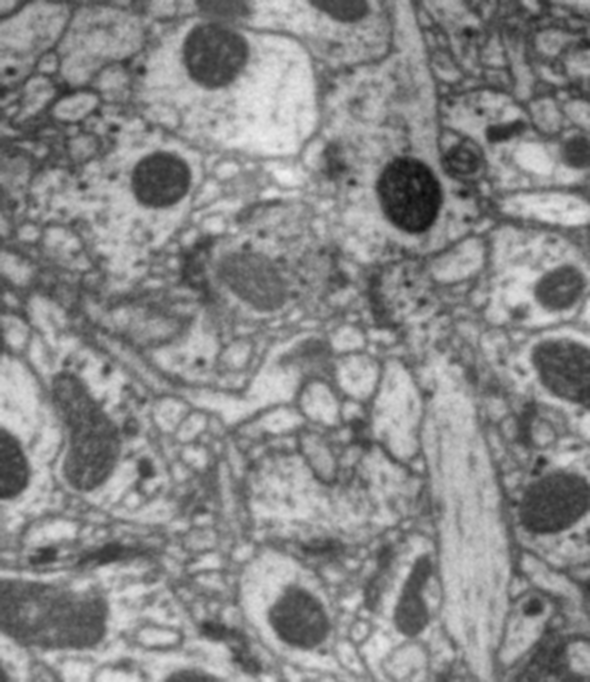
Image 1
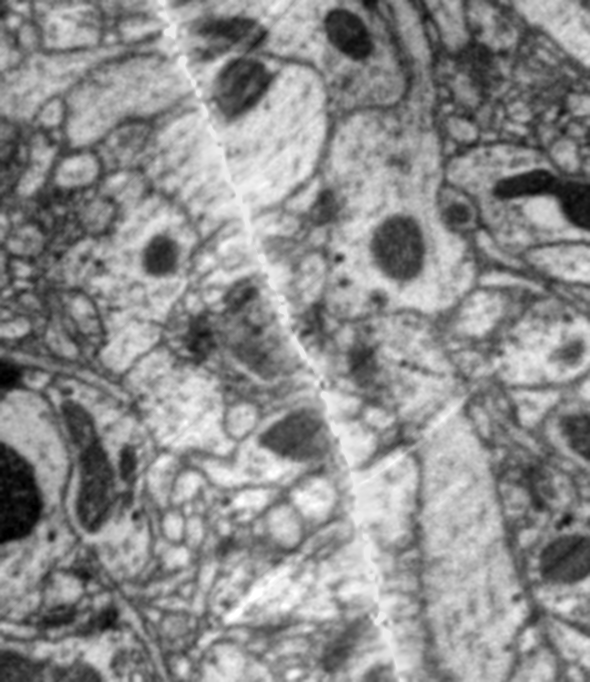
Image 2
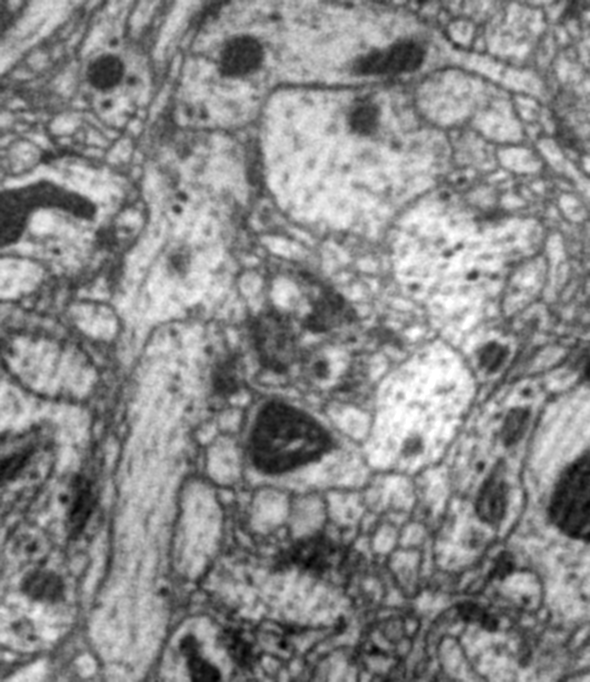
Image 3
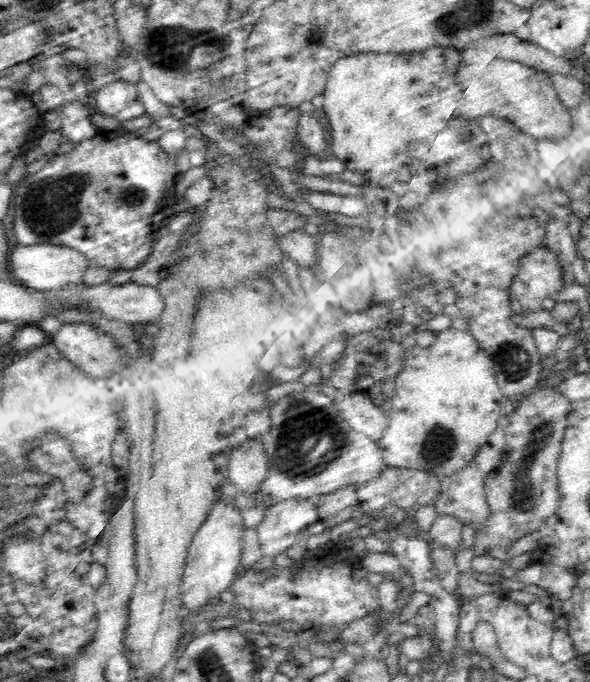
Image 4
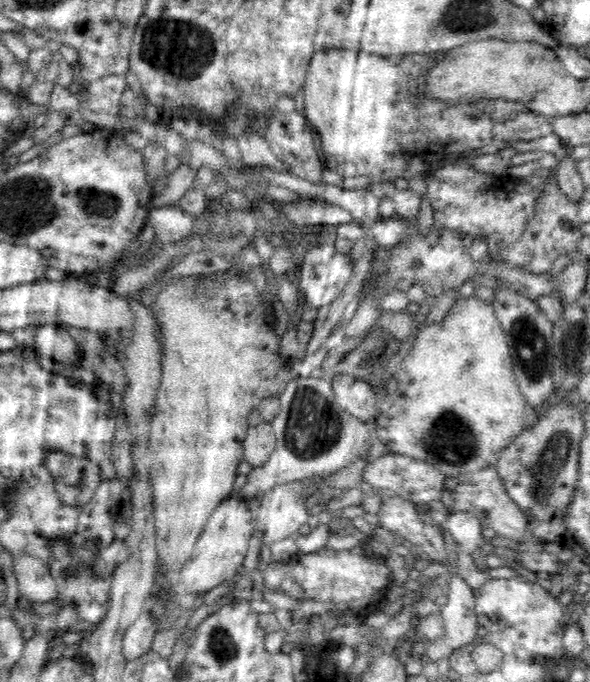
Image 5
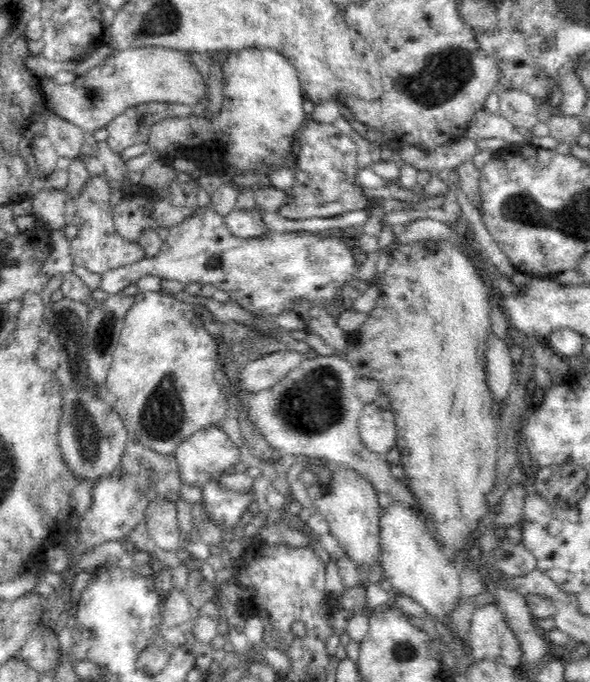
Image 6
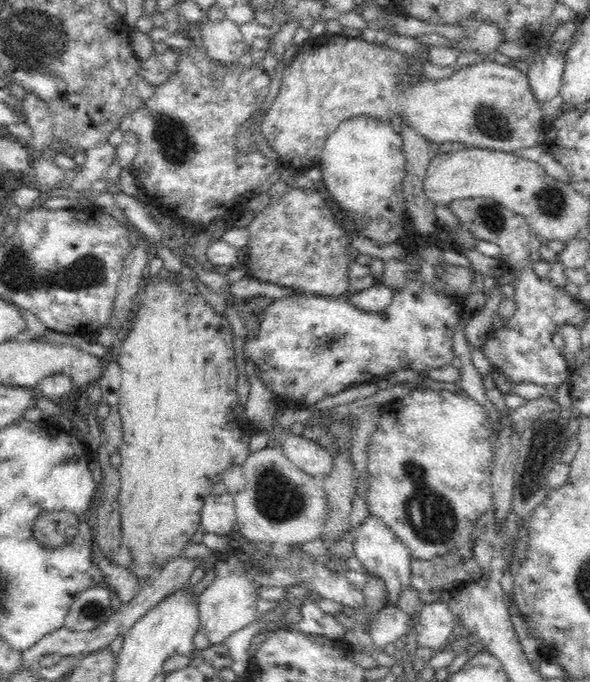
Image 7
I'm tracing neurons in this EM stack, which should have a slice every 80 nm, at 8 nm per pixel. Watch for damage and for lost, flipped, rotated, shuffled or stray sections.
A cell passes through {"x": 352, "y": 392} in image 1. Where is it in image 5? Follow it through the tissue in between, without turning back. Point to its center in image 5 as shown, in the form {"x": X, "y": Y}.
{"x": 260, "y": 440}

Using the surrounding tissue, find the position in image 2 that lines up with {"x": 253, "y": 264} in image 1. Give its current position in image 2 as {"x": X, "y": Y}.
{"x": 247, "y": 335}

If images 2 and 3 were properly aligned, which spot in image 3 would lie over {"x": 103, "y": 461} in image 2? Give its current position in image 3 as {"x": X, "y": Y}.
{"x": 490, "y": 466}

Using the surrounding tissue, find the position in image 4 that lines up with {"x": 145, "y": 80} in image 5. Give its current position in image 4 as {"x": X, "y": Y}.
{"x": 155, "y": 87}

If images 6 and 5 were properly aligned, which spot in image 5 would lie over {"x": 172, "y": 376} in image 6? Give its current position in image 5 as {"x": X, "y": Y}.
{"x": 444, "y": 405}

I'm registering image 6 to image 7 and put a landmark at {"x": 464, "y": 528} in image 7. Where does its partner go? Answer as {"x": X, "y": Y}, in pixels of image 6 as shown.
{"x": 127, "y": 424}

